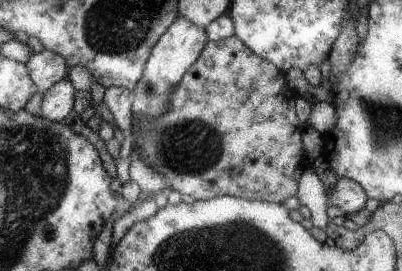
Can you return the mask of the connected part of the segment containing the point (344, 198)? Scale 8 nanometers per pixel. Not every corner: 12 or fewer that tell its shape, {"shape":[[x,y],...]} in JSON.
{"shape":[[338,178],[328,206],[345,215],[359,212],[367,195],[357,181]]}

